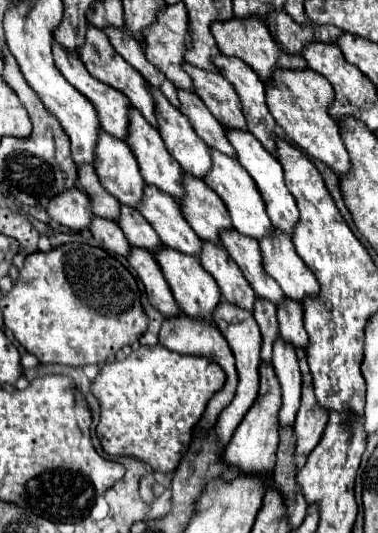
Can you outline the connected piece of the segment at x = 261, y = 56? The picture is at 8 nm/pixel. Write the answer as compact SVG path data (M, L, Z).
M232 17L230 21L214 21L210 25L210 31L216 39L216 45L220 49L220 53L228 55L228 57L238 57L244 63L248 63L262 81L268 81L272 77L274 67L284 67L284 69L306 69L306 61L302 59L302 55L290 55L286 51L282 51L282 47L278 47L278 43L272 39L266 21L258 19L258 17L246 17L246 19L238 19Z

